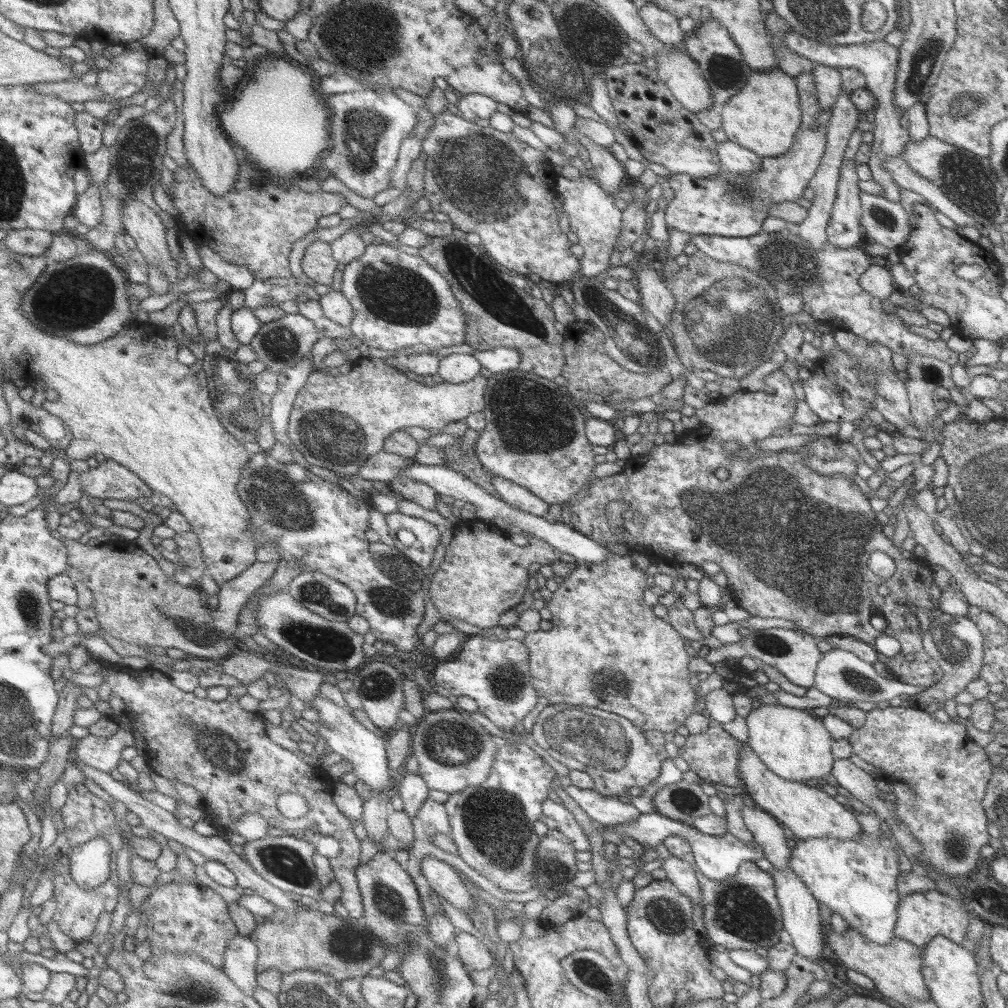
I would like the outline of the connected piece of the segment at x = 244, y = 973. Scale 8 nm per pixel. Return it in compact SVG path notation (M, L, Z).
M243 935L237 936L228 949L225 967L223 970L240 988L250 997L255 996L259 985L259 972L257 962L261 950L250 938Z

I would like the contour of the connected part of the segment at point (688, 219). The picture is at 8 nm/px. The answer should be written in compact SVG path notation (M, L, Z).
M821 109L814 124L808 128L800 127L796 133L796 140L788 152L780 156L762 160L760 171L752 175L740 175L720 170L718 175L708 179L696 179L689 175L671 175L668 186L674 192L674 198L666 206L667 229L694 235L722 236L722 237L750 237L762 232L762 225L768 217L768 210L780 202L798 202L804 191L808 188L808 182L817 172L820 160L826 151L827 124L831 112Z

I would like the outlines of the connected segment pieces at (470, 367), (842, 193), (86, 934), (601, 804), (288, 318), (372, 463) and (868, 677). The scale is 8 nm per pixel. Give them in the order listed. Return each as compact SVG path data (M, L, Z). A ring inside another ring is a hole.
M452 353L442 356L439 374L452 384L464 384L480 375L480 359L474 354Z
M842 160L837 196L826 228L827 242L836 248L852 248L862 242L858 181L854 161Z
M62 857L54 864L55 874L55 899L58 903L58 910L54 921L57 922L59 928L76 943L86 942L94 936L98 922L102 918L102 914L113 913L116 906L120 904L120 876L118 871L103 886L88 890L80 886L74 878L72 878L72 861L68 857Z
M565 787L565 791L578 803L578 806L598 825L612 828L634 821L640 811L632 803L618 798L605 797L594 789Z
M290 313L276 322L264 323L251 345L257 352L258 360L265 364L266 370L280 374L298 366L305 358L311 356L314 347L322 337L313 320L300 313Z
M386 450L376 453L368 459L368 462L360 467L359 476L366 480L380 480L390 484L401 472L416 462L415 458L404 458Z
M833 649L830 652L824 652L817 666L813 688L826 696L830 696L830 698L841 700L841 702L846 700L851 703L894 703L898 702L898 698L902 694L910 697L914 695L918 696L918 694L923 692L922 688L900 683L897 679L886 680L886 678L876 673L873 664L868 664L868 662L862 661L852 652L846 652L844 650Z

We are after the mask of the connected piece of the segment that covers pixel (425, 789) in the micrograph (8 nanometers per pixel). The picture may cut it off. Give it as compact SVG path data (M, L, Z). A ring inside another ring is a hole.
M404 772L398 781L398 795L404 800L404 810L414 819L430 796L431 788L421 774Z

